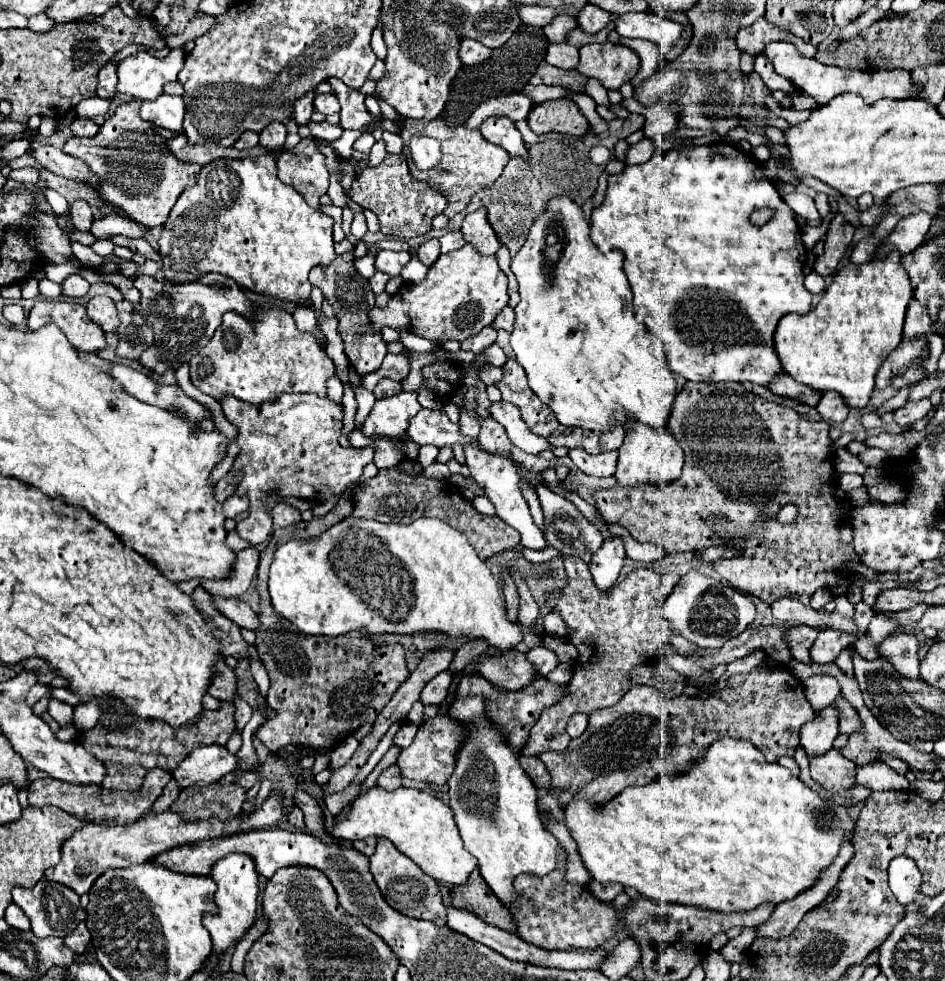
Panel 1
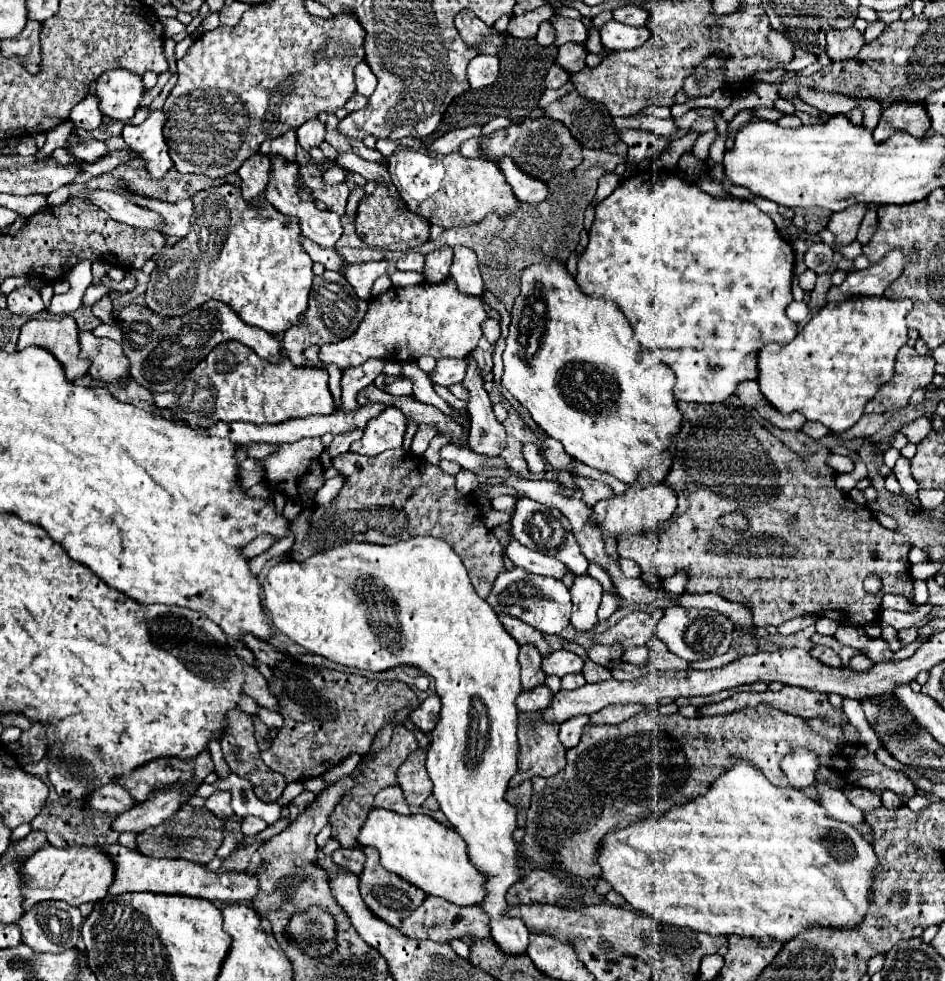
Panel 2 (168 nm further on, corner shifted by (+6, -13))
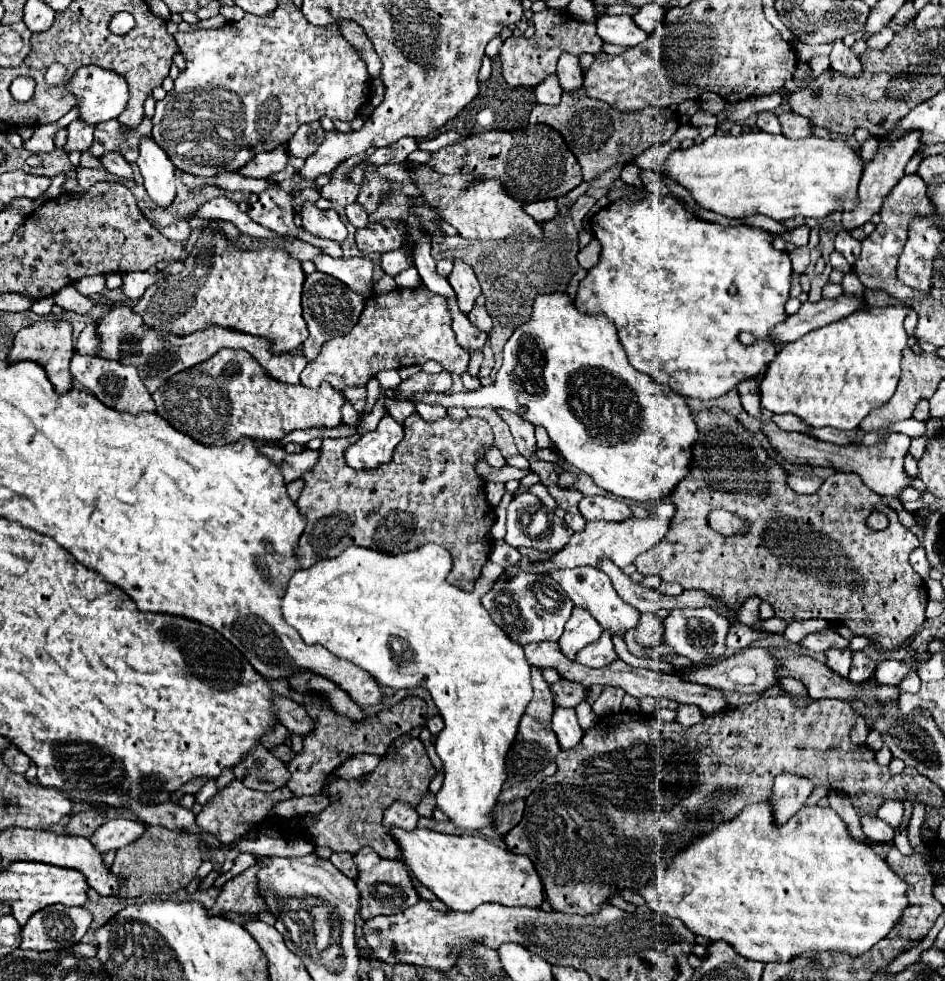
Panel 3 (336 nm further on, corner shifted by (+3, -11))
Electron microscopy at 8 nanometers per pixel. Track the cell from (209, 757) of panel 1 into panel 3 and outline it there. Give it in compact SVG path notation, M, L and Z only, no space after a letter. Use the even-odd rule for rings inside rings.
M111 819L103 823L89 839L91 843L95 843L95 847L99 847L99 851L109 853L109 851L117 851L133 843L135 839L139 839L145 827L147 827L145 823L131 821L131 819Z

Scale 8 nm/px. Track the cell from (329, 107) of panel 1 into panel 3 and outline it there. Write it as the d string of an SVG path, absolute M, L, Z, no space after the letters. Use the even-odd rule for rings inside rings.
M319 121L305 123L287 141L287 155L307 159L317 151L317 147L323 143L323 139L325 139L325 131Z

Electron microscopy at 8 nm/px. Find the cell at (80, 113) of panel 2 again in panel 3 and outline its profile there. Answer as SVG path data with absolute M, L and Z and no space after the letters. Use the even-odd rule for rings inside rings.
M73 121L69 127L67 127L67 143L63 145L63 151L65 153L71 153L71 151L87 151L93 143L93 125L87 125L83 121Z

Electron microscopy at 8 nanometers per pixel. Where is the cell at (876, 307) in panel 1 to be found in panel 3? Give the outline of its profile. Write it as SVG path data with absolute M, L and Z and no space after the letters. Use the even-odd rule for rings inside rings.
M871 307L855 311L827 327L815 329L793 343L785 343L777 357L769 363L767 373L759 383L761 407L771 413L793 413L803 419L809 427L835 427L843 431L853 431L863 417L867 417L875 407L881 407L891 399L897 389L901 375L901 349L907 345L909 335L903 329L903 319L909 307Z

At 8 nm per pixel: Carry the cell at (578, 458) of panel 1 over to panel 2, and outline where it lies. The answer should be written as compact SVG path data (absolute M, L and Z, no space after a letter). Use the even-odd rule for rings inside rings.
M574 477L576 485L584 491L584 501L594 507L594 503L598 503L600 499L608 499L614 495L614 491L610 489L610 485L596 481L596 479L588 479L588 477Z

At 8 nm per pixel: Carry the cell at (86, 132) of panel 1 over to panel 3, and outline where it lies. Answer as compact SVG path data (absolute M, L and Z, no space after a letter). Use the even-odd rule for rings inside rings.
M107 153L105 157L101 157L101 167L107 169L109 173L121 177L121 179L133 181L133 169L131 169L131 165L123 159L123 155L119 155L119 153Z

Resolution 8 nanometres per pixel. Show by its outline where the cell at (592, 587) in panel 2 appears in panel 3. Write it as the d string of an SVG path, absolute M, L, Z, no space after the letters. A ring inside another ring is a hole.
M575 607L571 619L565 625L563 635L559 637L559 651L567 657L567 659L575 659L577 651L583 649L585 645L597 641L601 637L603 629L599 627L599 623L595 623L595 619L591 617L591 613L587 609Z

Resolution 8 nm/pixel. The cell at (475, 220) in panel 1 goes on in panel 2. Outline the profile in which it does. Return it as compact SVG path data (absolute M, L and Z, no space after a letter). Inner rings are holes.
M456 245L454 247L454 263L450 269L458 289L468 295L482 295L482 273L478 267L478 257L472 253L472 249Z

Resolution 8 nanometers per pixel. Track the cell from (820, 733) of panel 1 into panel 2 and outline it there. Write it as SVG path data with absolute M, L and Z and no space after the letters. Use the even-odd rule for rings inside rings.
M796 749L796 753L788 753L782 759L782 771L790 779L790 787L796 789L814 785L818 769L820 769L820 761L816 753L812 753L810 749Z

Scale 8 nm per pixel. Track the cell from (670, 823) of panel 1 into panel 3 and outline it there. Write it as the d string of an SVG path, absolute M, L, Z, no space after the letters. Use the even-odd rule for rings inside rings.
M767 801L749 805L733 821L717 825L715 831L697 839L693 845L689 845L687 849L677 853L677 857L663 871L659 871L657 879L651 885L647 885L645 889L639 889L639 895L645 897L647 905L653 911L663 913L667 917L681 919L687 925L687 929L691 929L695 935L701 935L709 941L725 941L745 959L753 959L753 961L761 961L761 963L787 963L793 957L805 955L807 951L841 951L841 953L847 953L851 957L859 957L861 953L869 951L877 941L887 937L889 931L901 923L903 911L909 903L907 901L907 883L887 865L885 859L875 855L873 847L857 843L855 839L851 839L845 823L841 821L841 817L833 809L829 809L829 807L823 809L819 805L813 805L813 807L805 805L799 809L799 813L795 813L789 819L789 823L785 823L783 827L777 827L773 821L771 803L767 803Z

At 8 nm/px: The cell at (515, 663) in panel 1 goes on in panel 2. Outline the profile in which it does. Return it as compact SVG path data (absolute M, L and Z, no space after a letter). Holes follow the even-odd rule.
M536 685L536 689L530 689L530 691L520 691L518 699L516 699L516 707L518 711L538 711L538 709L544 709L550 699L552 699L552 691L546 687L546 685Z

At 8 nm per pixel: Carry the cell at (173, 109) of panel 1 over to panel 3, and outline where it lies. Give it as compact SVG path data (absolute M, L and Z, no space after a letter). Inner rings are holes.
M141 139L137 165L145 179L149 199L157 207L167 209L175 199L175 181L177 181L175 167L169 161L167 153L159 145L155 145L153 139Z

